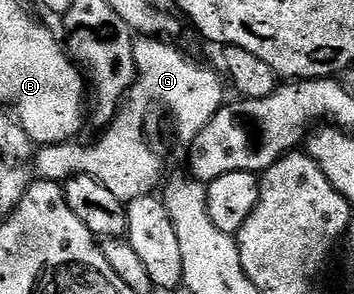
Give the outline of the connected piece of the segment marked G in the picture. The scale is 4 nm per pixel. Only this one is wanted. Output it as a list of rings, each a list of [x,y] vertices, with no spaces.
[[[142,38],[134,45],[135,83],[127,93],[127,97],[119,107],[117,115],[111,124],[103,131],[104,138],[88,146],[80,144],[78,140],[64,143],[41,145],[35,155],[35,173],[42,180],[65,181],[74,176],[88,176],[95,178],[102,186],[107,187],[122,203],[130,203],[138,197],[151,195],[161,185],[162,160],[154,152],[146,136],[146,118],[150,114],[150,108],[156,106],[172,112],[174,126],[177,134],[183,139],[183,143],[190,143],[196,134],[211,121],[211,118],[222,108],[225,103],[225,83],[221,75],[200,66],[186,53],[180,52],[174,45],[162,42],[160,38]]]

